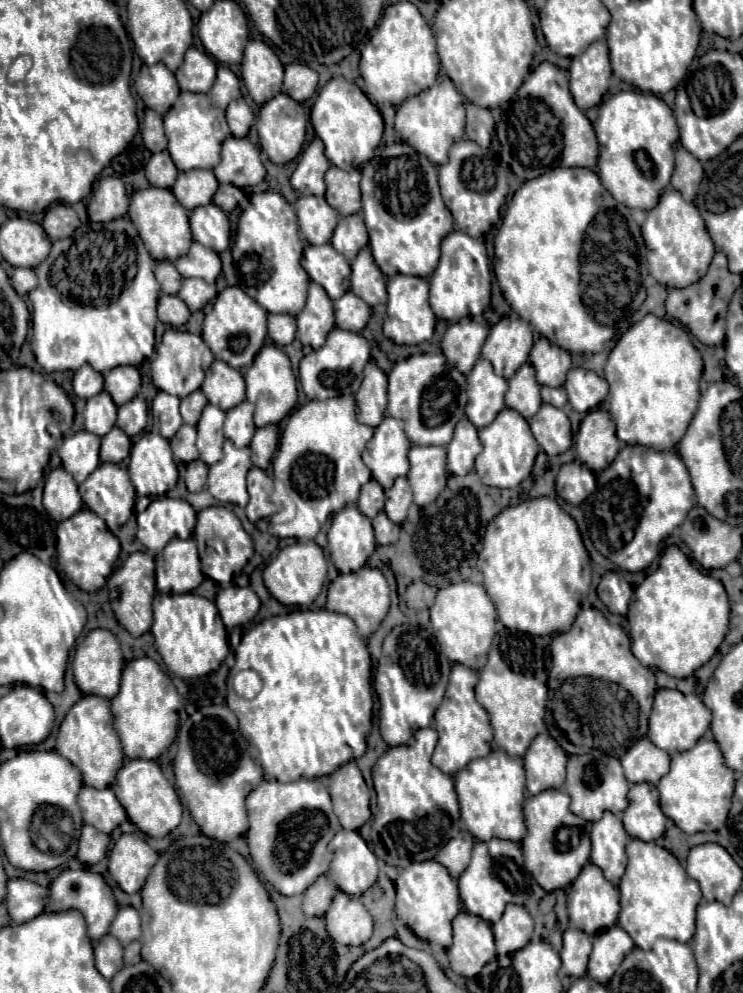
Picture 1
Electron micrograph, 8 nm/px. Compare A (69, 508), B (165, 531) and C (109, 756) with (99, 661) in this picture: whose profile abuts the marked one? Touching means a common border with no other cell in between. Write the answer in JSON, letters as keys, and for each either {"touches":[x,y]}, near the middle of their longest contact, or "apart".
{"A":"apart","B":"apart","C":{"touches":[97,695]}}

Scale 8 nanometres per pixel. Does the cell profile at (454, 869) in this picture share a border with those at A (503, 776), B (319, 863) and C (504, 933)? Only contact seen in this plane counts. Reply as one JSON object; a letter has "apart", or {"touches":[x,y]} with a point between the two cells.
{"A":{"touches":[470,833]},"B":"apart","C":"apart"}

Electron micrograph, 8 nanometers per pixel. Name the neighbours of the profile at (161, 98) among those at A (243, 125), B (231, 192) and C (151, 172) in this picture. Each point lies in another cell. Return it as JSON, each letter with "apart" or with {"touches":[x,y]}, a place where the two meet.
{"A":"apart","B":"apart","C":"apart"}

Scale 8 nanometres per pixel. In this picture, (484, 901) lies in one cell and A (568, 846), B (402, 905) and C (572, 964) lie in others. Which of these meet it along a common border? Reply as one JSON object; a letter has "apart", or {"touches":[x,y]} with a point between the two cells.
{"A":{"touches":[524,864]},"B":{"touches":[459,895]},"C":"apart"}

